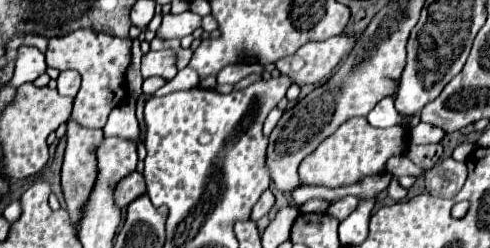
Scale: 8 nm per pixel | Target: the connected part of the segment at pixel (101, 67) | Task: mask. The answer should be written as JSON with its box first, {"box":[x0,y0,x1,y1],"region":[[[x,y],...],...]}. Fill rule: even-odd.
{"box":[46,29,130,125],"region":[[[78,29],[64,37],[52,37],[46,51],[48,67],[58,71],[76,69],[82,75],[82,87],[74,99],[74,109],[70,119],[80,125],[106,125],[108,113],[128,95],[128,89],[122,81],[122,73],[130,63],[130,41],[110,37],[104,33],[94,33],[90,29]]]}

